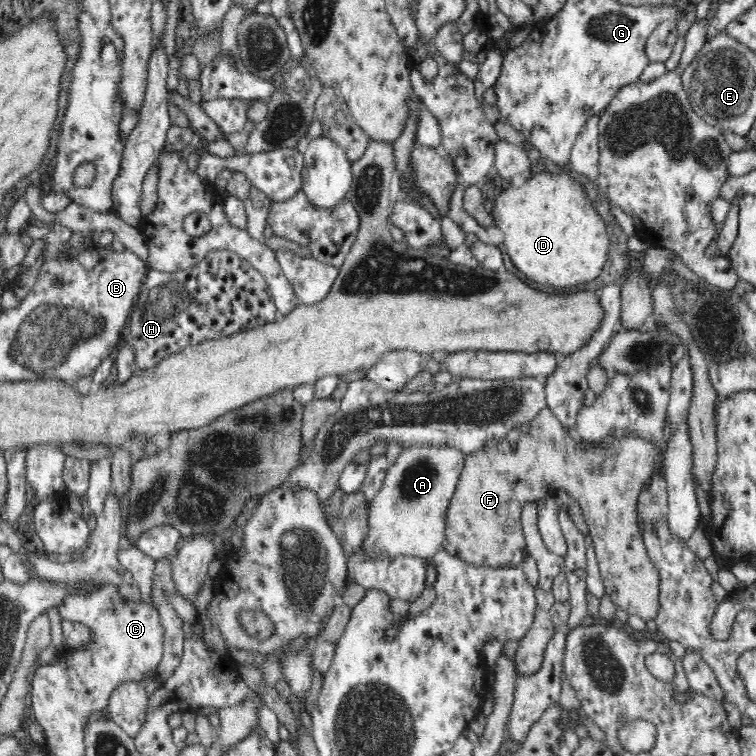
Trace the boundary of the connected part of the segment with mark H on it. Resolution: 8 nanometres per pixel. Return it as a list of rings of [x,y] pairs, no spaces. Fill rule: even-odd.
[[[210,250],[204,261],[186,270],[148,269],[127,320],[126,334],[138,369],[153,367],[167,355],[206,340],[226,338],[239,331],[274,322],[277,307],[264,277],[238,253]]]

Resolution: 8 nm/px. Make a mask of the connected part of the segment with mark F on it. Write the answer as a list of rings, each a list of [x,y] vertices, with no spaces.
[[[550,408],[543,409],[541,413],[537,415],[530,423],[530,429],[528,433],[521,434],[517,443],[510,444],[506,438],[492,441],[487,443],[478,451],[467,454],[465,456],[464,466],[458,479],[456,490],[453,497],[450,499],[449,507],[446,515],[446,528],[445,537],[443,540],[443,549],[454,557],[462,559],[466,564],[471,564],[476,567],[487,567],[490,569],[508,569],[520,567],[522,561],[527,558],[527,544],[521,525],[522,509],[529,501],[539,503],[546,496],[551,496],[555,492],[563,491],[569,494],[582,509],[589,528],[589,540],[590,545],[595,550],[597,563],[599,564],[599,571],[604,581],[605,591],[608,596],[613,600],[615,606],[627,610],[628,613],[637,614],[645,621],[654,619],[659,609],[659,572],[658,569],[652,564],[652,561],[648,557],[645,544],[643,543],[643,535],[640,534],[637,524],[637,502],[638,494],[645,486],[646,480],[652,477],[654,470],[651,468],[652,464],[652,446],[647,441],[639,440],[636,436],[626,436],[621,438],[620,441],[614,440],[609,447],[586,447],[581,446],[568,435],[568,431],[562,426],[562,423],[558,421],[558,418],[550,411]]]

